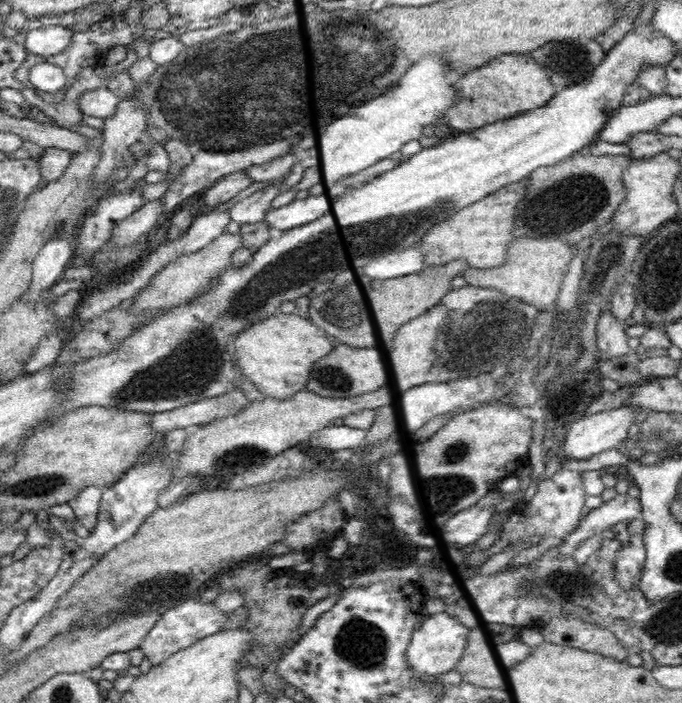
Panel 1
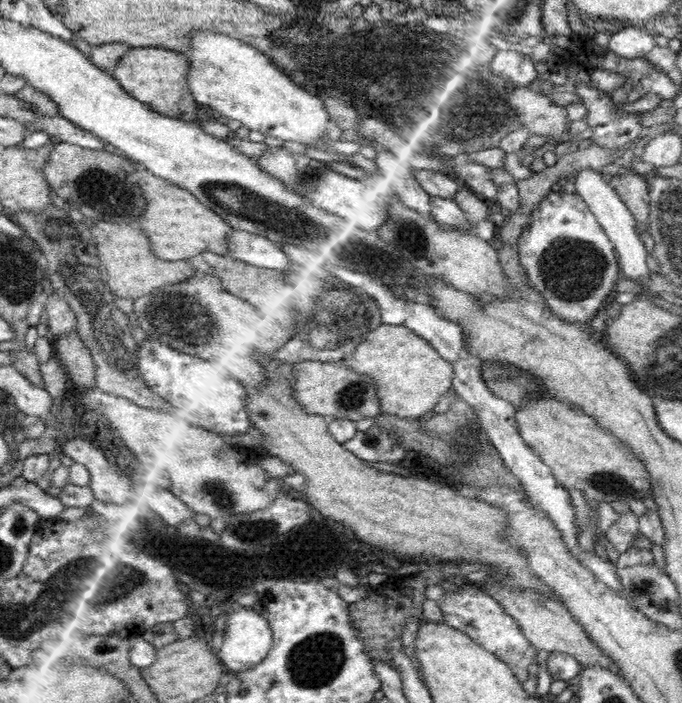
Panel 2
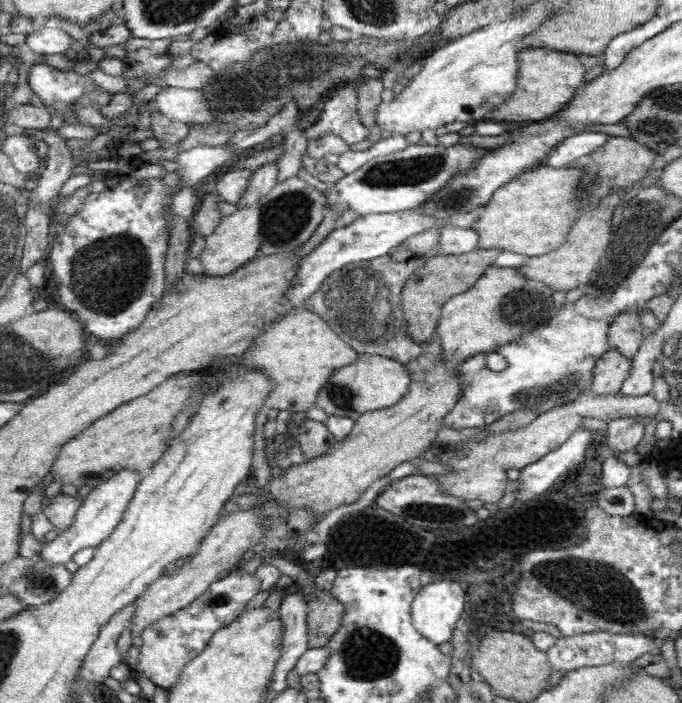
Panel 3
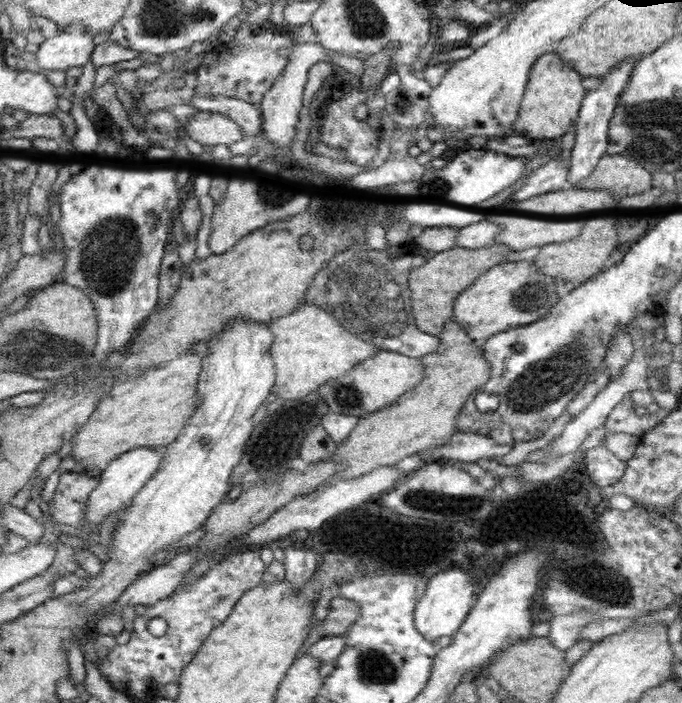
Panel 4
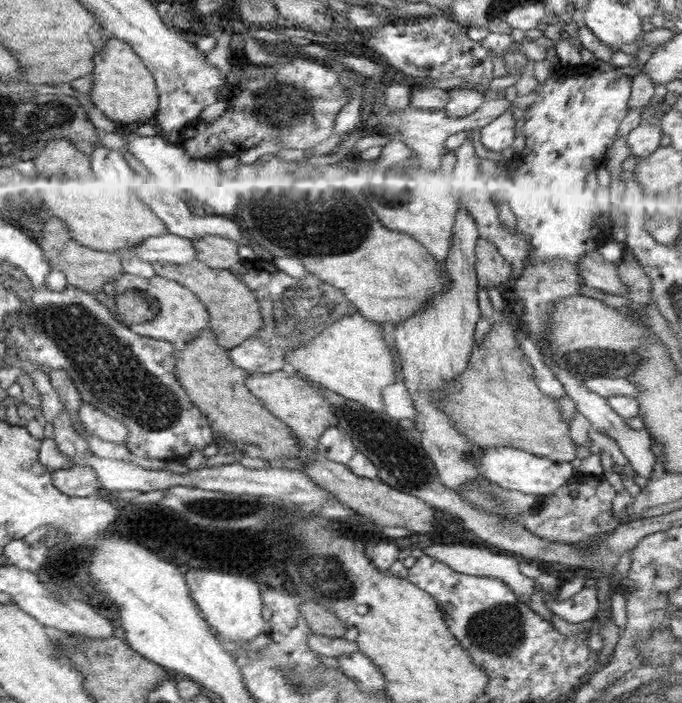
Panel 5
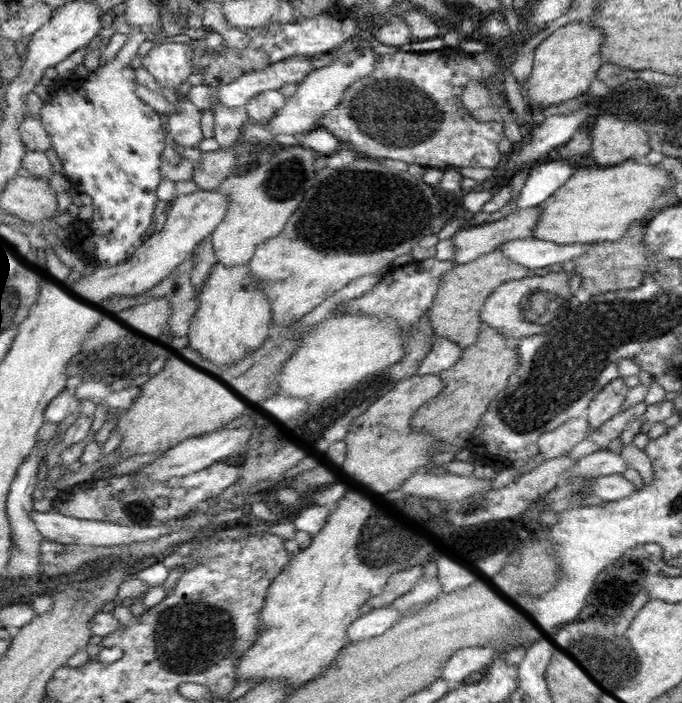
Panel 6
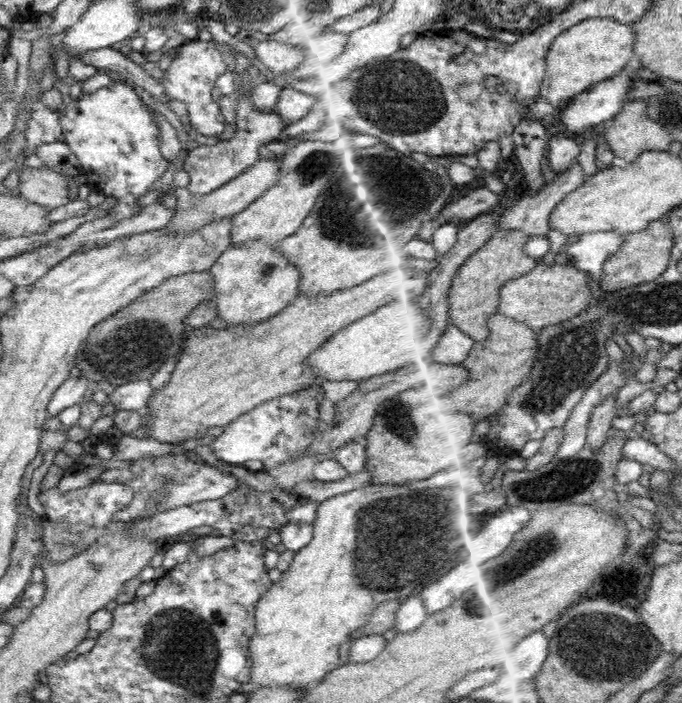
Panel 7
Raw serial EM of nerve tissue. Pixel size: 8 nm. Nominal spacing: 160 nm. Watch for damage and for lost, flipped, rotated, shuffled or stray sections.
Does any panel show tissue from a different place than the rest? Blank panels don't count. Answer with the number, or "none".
none

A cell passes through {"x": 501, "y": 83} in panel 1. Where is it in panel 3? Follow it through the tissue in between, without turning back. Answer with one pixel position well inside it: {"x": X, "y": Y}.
{"x": 549, "y": 80}

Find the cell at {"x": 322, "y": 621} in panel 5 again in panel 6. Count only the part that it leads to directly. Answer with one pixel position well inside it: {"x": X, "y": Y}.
{"x": 401, "y": 584}

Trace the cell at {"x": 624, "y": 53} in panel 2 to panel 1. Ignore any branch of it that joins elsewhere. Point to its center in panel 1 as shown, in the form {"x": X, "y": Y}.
{"x": 47, "y": 42}

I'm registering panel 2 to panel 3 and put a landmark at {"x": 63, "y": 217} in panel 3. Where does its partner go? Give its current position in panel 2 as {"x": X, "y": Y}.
{"x": 613, "y": 213}

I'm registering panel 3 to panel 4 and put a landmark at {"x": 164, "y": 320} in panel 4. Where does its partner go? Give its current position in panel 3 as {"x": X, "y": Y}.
{"x": 169, "y": 332}

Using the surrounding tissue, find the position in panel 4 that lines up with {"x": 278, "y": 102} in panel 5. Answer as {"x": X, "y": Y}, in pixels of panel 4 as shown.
{"x": 400, "y": 120}

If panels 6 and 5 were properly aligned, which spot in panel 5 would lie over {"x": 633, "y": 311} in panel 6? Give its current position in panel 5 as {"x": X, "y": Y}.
{"x": 39, "y": 306}

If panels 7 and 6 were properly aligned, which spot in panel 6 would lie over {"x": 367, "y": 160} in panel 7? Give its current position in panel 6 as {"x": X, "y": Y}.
{"x": 365, "y": 174}

